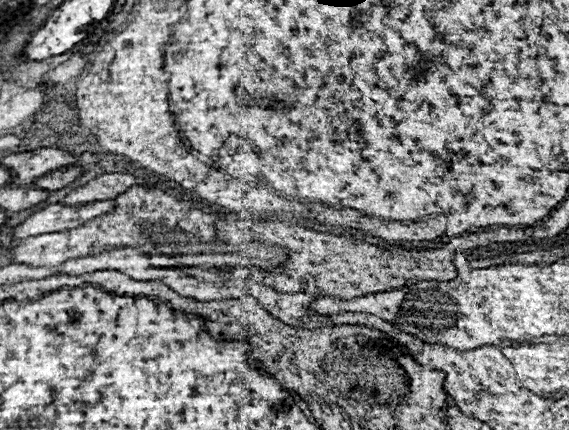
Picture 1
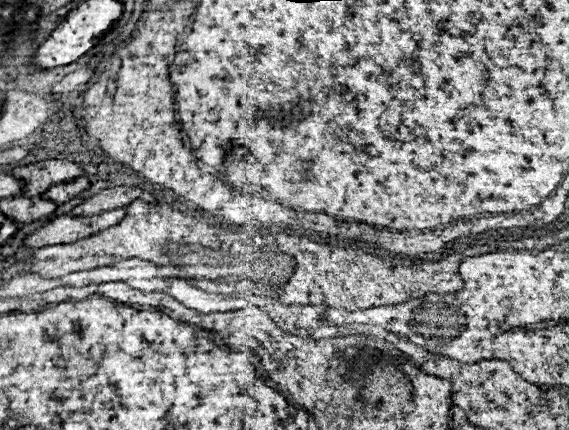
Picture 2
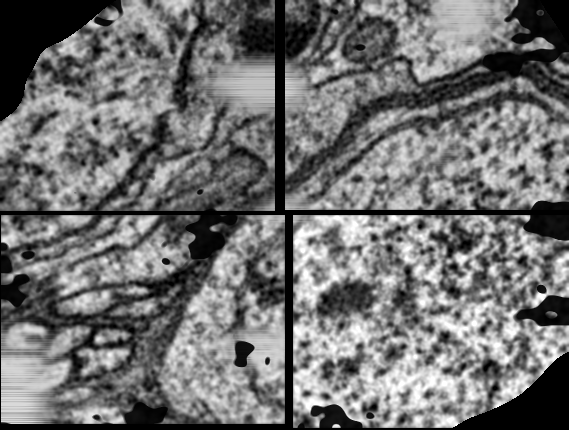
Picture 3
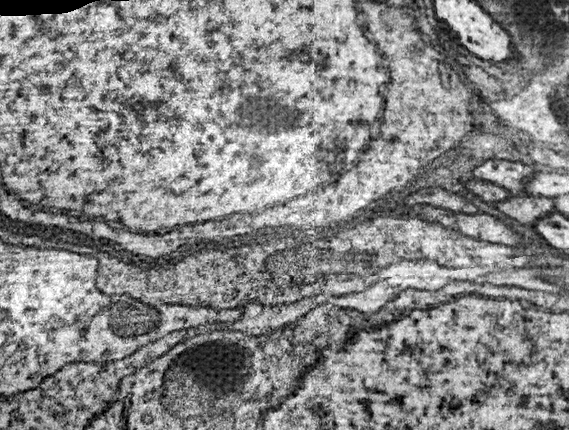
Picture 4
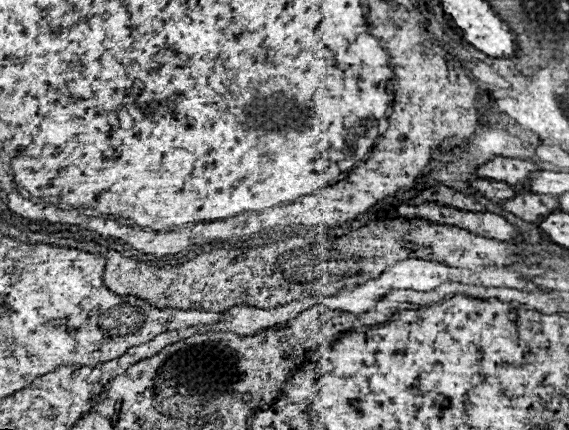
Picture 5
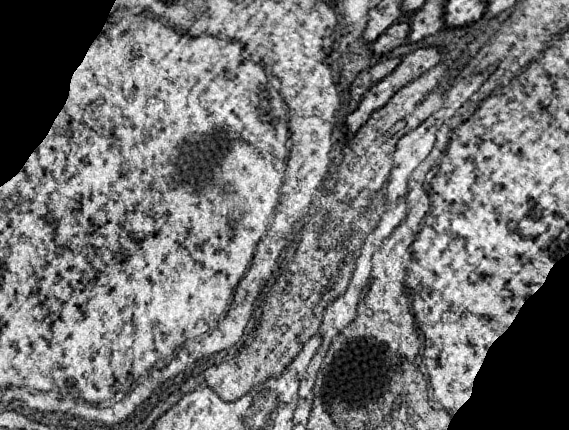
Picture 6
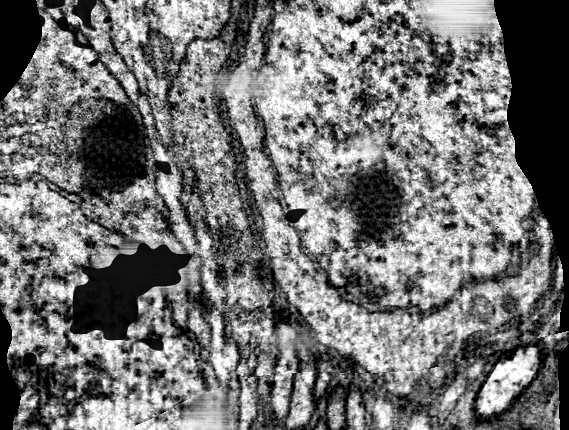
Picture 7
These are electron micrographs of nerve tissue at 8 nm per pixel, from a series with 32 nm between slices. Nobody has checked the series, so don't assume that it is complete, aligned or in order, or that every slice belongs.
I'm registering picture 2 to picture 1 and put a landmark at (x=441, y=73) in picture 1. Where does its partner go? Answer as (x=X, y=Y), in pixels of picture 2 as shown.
(x=436, y=61)

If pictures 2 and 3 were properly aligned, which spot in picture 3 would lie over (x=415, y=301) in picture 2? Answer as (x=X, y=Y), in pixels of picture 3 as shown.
(x=357, y=70)

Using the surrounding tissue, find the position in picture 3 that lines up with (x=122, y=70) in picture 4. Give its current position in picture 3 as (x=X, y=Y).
(x=498, y=264)

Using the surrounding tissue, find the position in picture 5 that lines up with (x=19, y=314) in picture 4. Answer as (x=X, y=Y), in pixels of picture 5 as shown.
(x=28, y=313)

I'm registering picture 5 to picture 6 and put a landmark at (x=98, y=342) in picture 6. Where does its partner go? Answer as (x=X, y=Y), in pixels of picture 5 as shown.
(x=69, y=148)

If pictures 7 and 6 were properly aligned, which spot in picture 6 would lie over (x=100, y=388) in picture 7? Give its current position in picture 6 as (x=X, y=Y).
(x=528, y=207)

